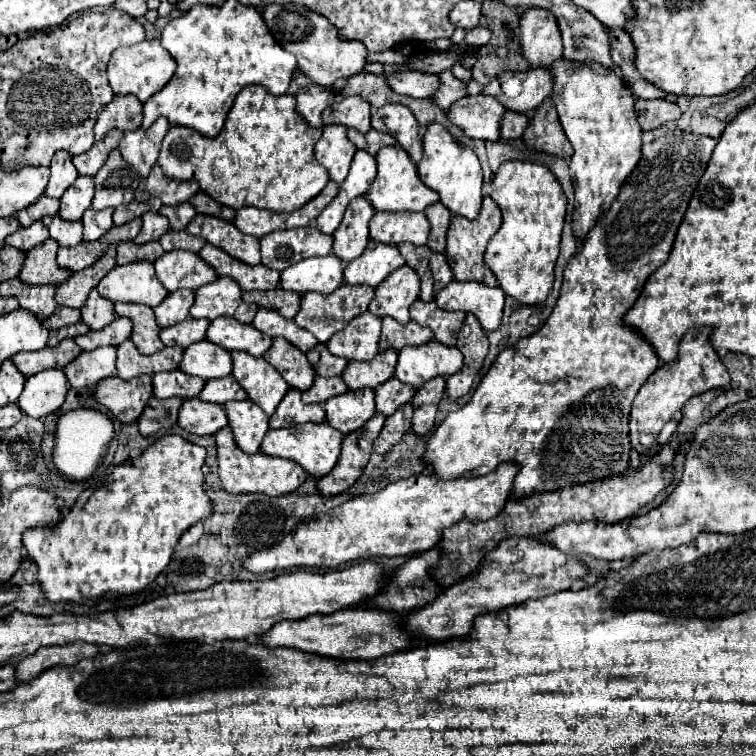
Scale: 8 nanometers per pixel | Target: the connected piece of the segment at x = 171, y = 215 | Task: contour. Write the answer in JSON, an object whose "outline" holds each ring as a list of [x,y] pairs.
{"outline":[[[185,202],[181,206],[161,206],[159,214],[169,220],[169,226],[171,226],[169,230],[175,230],[177,232],[181,228],[187,228],[189,220],[193,220],[193,216],[197,212],[195,212],[195,208],[189,202]]]}

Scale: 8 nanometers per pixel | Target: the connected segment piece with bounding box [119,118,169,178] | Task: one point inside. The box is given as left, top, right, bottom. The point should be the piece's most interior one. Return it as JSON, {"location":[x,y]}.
{"location":[140,148]}

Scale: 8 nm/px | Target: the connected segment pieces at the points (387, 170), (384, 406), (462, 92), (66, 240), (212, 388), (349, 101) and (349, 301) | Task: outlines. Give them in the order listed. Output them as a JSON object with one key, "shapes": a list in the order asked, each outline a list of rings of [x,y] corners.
{"shapes":[[[[385,146],[377,152],[377,178],[365,198],[377,212],[425,212],[429,204],[439,202],[437,192],[429,190],[417,176],[415,164],[401,146]]],[[[391,378],[385,384],[379,384],[375,388],[377,412],[381,412],[383,416],[391,416],[399,406],[411,402],[413,394],[415,394],[415,388],[409,388],[407,384],[401,384],[395,378]]],[[[443,72],[439,74],[439,88],[437,88],[437,94],[431,98],[431,102],[437,106],[437,108],[449,108],[453,102],[457,102],[459,98],[467,96],[467,88],[465,88],[465,82],[457,80],[451,72]]],[[[45,216],[43,218],[43,224],[47,226],[49,236],[53,240],[57,240],[59,246],[71,248],[71,246],[83,242],[81,240],[81,232],[83,232],[83,224],[81,222],[65,222],[59,216],[51,216],[51,218]]],[[[225,376],[225,378],[217,378],[217,380],[205,382],[205,388],[199,394],[199,398],[205,400],[205,402],[213,402],[213,404],[223,406],[229,400],[247,400],[247,394],[235,382],[233,376]]],[[[347,96],[341,102],[335,102],[333,106],[325,108],[323,112],[323,124],[333,126],[341,124],[347,128],[355,128],[359,132],[369,132],[371,130],[371,106],[367,100],[359,96]]],[[[349,284],[339,286],[329,296],[321,296],[317,292],[309,292],[309,294],[301,296],[301,310],[297,312],[293,322],[299,328],[305,328],[307,332],[311,332],[321,344],[325,344],[335,332],[343,330],[355,316],[359,316],[359,314],[363,314],[367,310],[373,294],[375,294],[373,288],[367,288],[367,286],[349,286]]]]}

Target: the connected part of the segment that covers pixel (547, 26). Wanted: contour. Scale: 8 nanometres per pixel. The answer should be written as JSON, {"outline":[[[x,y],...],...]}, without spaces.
{"outline":[[[529,8],[519,20],[523,56],[531,66],[549,68],[563,56],[561,32],[555,16],[545,8]]]}

